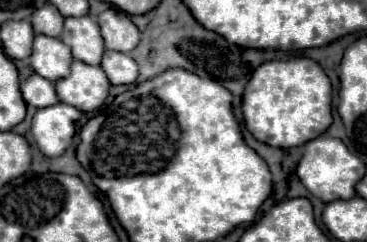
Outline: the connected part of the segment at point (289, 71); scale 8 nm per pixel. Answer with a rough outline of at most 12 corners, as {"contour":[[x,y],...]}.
{"contour":[[311,58],[263,62],[245,128],[293,148],[331,122],[331,82]]}

